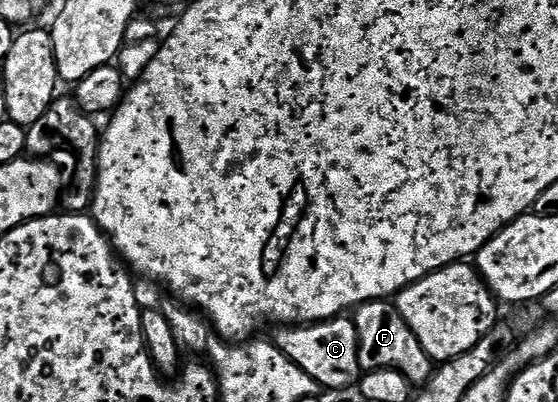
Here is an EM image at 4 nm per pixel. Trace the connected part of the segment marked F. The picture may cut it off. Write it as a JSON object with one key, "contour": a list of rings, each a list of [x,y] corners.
{"contour":[[[375,299],[355,308],[354,322],[360,329],[360,365],[365,372],[395,370],[412,385],[427,384],[434,374],[434,360],[414,337],[410,325],[398,313],[395,302]]]}

